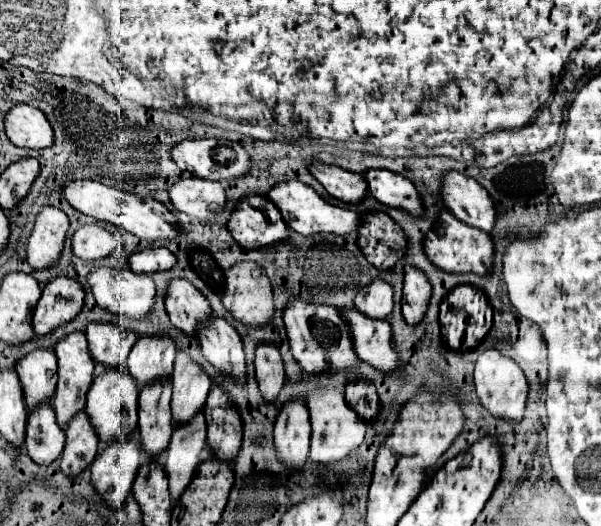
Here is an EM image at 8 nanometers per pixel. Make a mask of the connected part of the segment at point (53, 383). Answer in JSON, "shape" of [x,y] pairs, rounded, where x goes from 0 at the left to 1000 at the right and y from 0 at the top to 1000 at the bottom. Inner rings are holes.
{"shape":[[[58,665],[38,684],[28,688],[28,711],[38,734],[38,753],[45,764],[45,776],[55,779],[62,764],[85,764],[88,760],[88,741],[95,738],[95,677],[88,665]]]}

